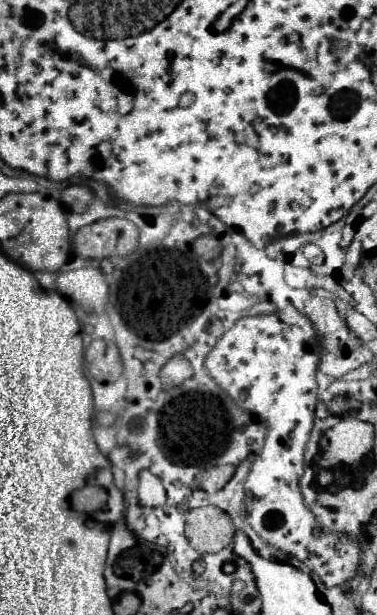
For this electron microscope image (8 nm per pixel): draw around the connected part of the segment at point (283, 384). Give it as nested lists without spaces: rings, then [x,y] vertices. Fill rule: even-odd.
[[[294,307],[272,315],[244,317],[226,331],[208,353],[204,367],[208,375],[234,399],[234,403],[254,413],[266,423],[266,439],[258,451],[246,479],[244,517],[246,523],[274,549],[296,557],[328,587],[352,579],[360,565],[360,547],[344,535],[332,535],[336,551],[324,551],[326,533],[314,535],[316,519],[304,505],[298,479],[304,465],[304,449],[312,431],[318,401],[316,367],[320,355],[310,355],[316,331],[306,315]]]

